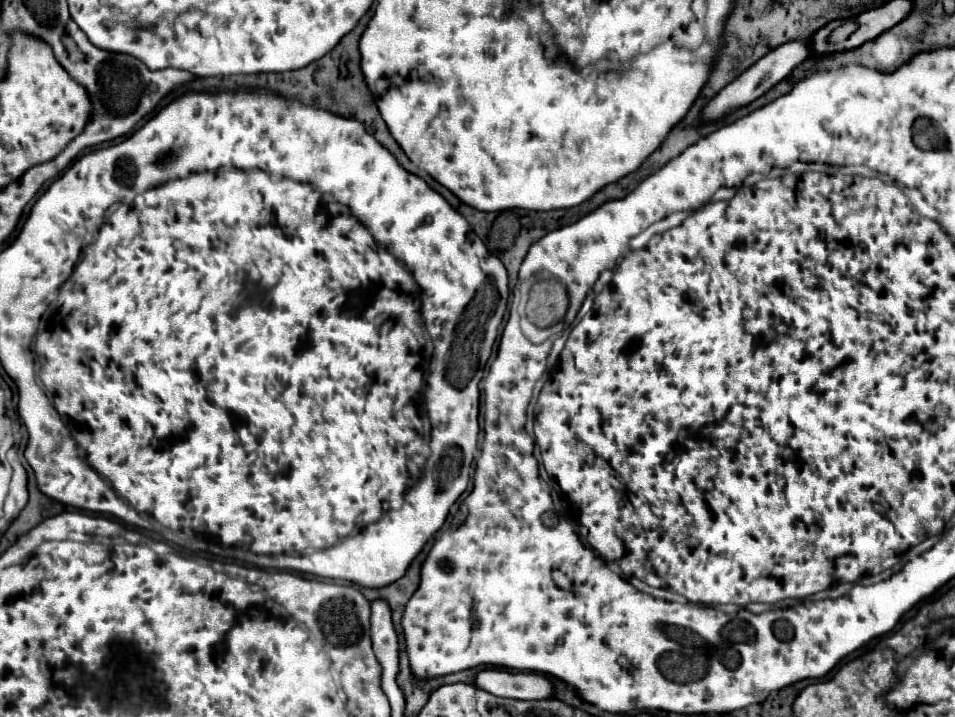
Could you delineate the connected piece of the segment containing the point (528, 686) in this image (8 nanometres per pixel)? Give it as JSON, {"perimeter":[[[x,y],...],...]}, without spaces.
{"perimeter":[[[483,669],[475,675],[475,685],[497,697],[545,699],[553,695],[553,683],[539,673]]]}

